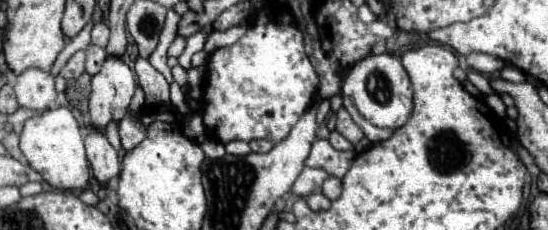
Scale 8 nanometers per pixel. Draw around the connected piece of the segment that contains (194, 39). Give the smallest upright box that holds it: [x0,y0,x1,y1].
[178,26,212,68]

